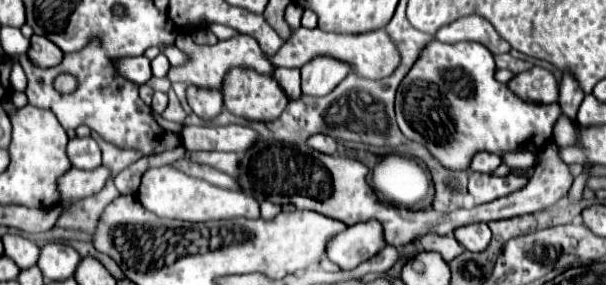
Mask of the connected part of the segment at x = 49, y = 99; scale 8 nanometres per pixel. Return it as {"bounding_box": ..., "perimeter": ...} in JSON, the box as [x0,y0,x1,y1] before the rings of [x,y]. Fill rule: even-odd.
{"bounding_box":[20,42,182,156],"perimeter":[[[90,42],[80,52],[64,54],[64,60],[56,68],[38,68],[28,60],[26,54],[20,56],[20,64],[28,76],[28,104],[54,112],[54,116],[66,130],[76,130],[80,124],[86,124],[90,130],[98,132],[106,142],[112,142],[122,148],[136,148],[144,156],[150,156],[150,152],[158,154],[182,144],[176,134],[166,132],[156,124],[150,114],[150,106],[146,106],[138,96],[138,86],[114,76],[112,60],[104,56],[104,50],[98,42]],[[60,74],[72,74],[78,80],[74,92],[62,94],[54,88],[54,78]]]}

